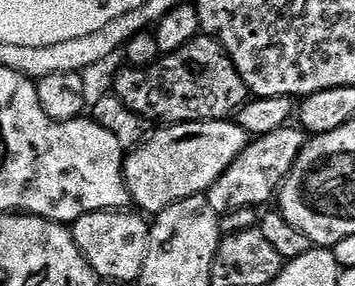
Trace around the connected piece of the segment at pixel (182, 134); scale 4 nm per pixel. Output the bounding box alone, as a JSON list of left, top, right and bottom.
[125,119,251,214]

